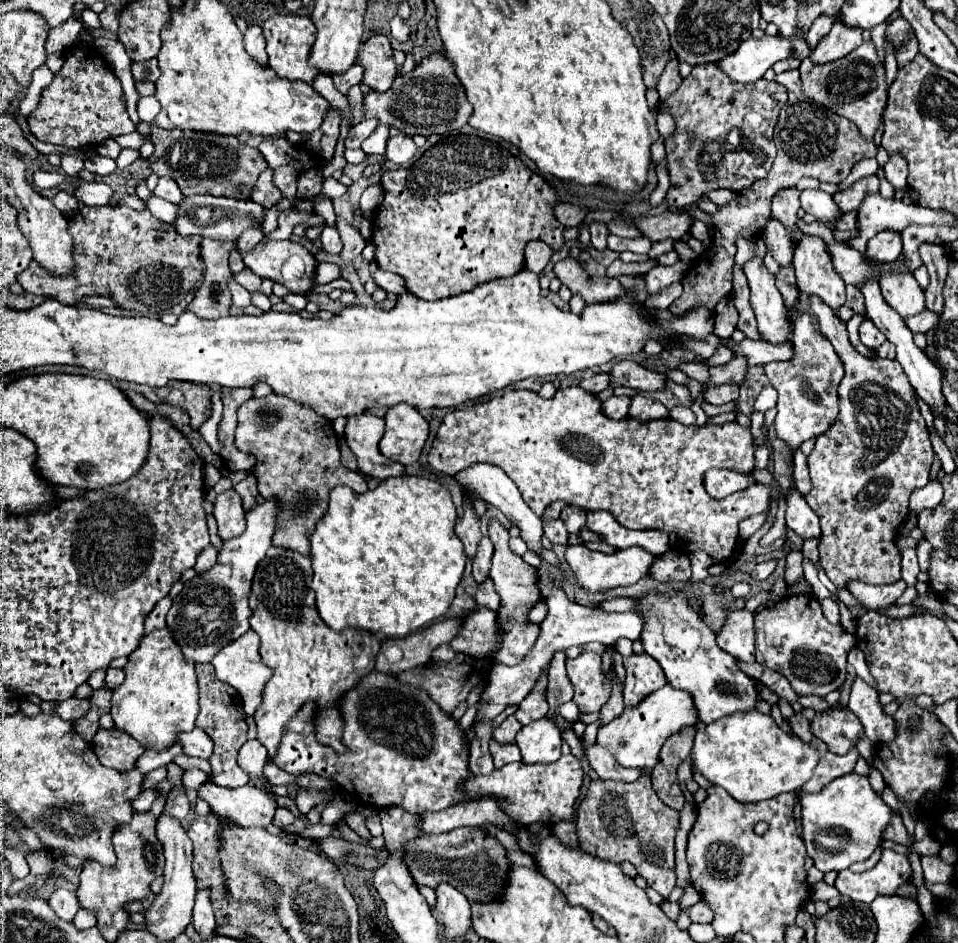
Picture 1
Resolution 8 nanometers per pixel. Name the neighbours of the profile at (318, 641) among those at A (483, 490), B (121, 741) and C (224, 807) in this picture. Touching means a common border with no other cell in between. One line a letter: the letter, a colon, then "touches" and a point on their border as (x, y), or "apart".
A: apart
B: apart
C: apart

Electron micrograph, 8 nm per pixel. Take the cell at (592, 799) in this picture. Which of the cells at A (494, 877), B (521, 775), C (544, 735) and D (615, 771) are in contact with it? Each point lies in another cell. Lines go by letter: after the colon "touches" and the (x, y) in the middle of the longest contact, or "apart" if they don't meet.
A: apart
B: touches (575, 809)
C: apart
D: touches (620, 780)

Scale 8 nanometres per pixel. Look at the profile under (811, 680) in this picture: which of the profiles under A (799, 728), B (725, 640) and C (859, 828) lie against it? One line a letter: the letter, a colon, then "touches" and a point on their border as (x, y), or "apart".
A: apart
B: touches (754, 636)
C: apart

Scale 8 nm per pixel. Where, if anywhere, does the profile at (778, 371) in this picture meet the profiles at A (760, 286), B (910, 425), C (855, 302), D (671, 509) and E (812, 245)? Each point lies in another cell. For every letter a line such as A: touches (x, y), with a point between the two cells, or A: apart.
A: touches (791, 331)
B: touches (838, 384)
C: apart
D: apart
E: touches (809, 318)

